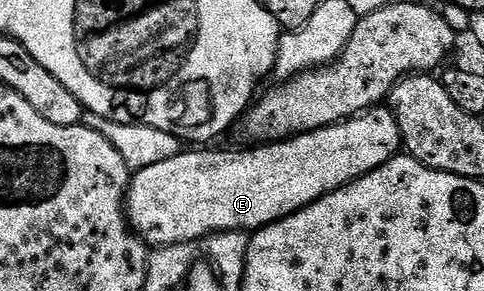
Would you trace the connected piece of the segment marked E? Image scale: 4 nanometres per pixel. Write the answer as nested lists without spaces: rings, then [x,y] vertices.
[[[381,105],[372,107],[362,115],[355,115],[353,119],[345,119],[342,123],[336,123],[332,127],[323,127],[307,131],[301,135],[293,135],[290,139],[279,141],[268,141],[263,145],[252,145],[249,151],[208,151],[212,149],[184,149],[179,155],[170,157],[170,161],[162,161],[159,165],[150,165],[150,169],[142,169],[131,176],[128,184],[128,197],[126,200],[126,210],[128,221],[133,231],[153,248],[169,247],[175,243],[195,244],[196,239],[207,240],[213,235],[218,235],[226,231],[243,231],[245,233],[255,233],[261,227],[269,227],[272,223],[277,223],[279,219],[285,219],[287,215],[292,215],[295,211],[300,211],[306,205],[334,193],[338,188],[344,187],[350,181],[358,181],[358,177],[366,177],[374,169],[386,165],[396,155],[401,154],[402,144],[400,142],[400,130],[398,121],[394,113],[387,106]]]

